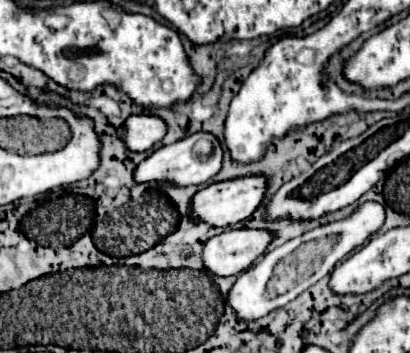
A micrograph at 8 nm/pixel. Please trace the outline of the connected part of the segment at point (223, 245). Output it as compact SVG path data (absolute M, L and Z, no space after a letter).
M225 231L203 245L201 259L205 269L215 277L239 275L267 249L271 239L273 237L267 231Z

